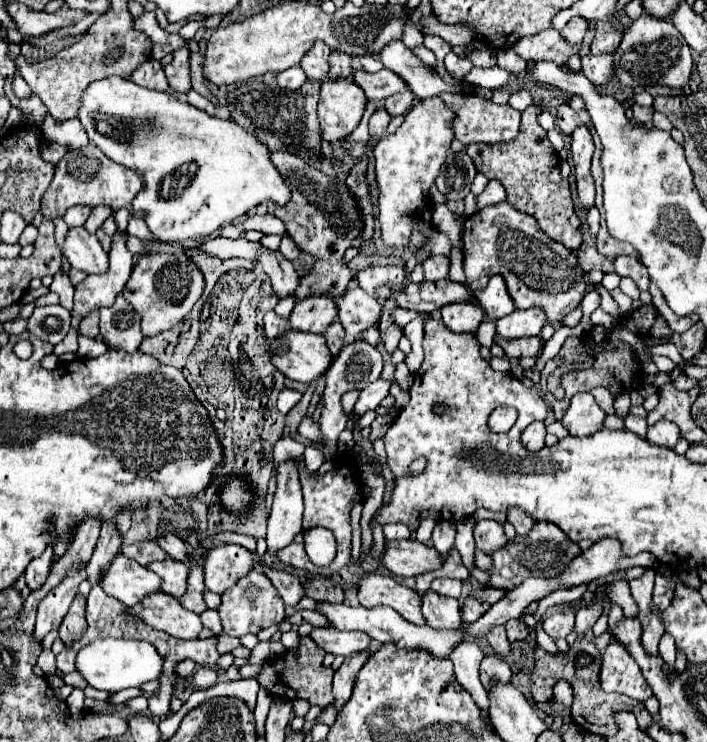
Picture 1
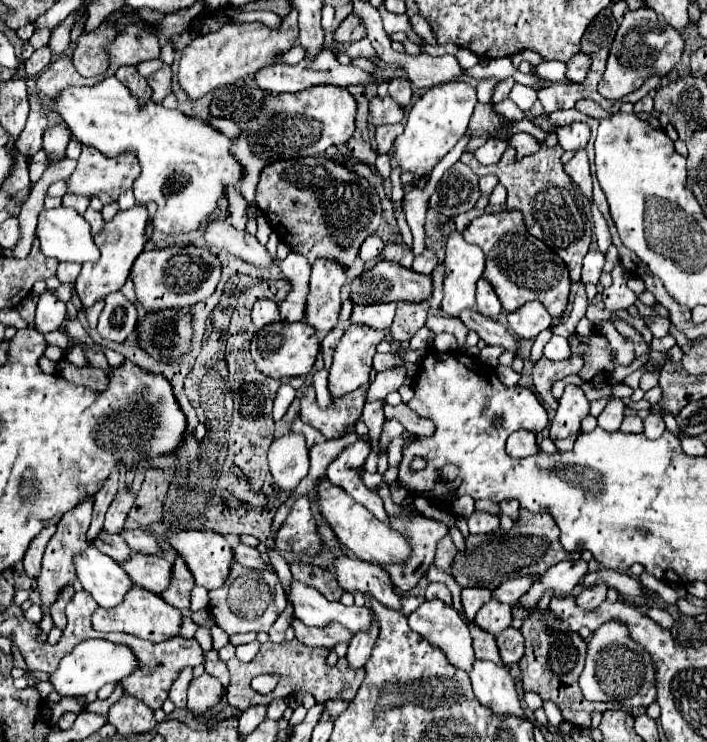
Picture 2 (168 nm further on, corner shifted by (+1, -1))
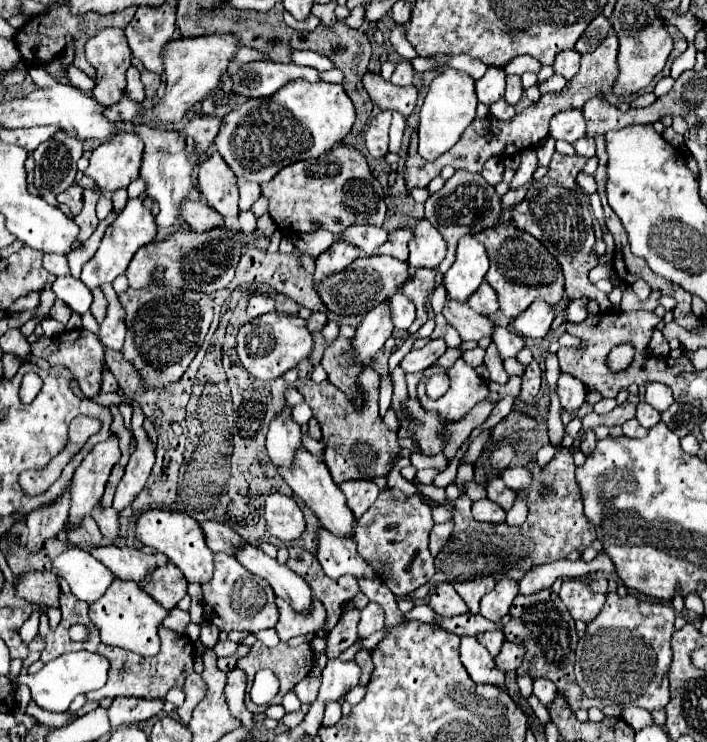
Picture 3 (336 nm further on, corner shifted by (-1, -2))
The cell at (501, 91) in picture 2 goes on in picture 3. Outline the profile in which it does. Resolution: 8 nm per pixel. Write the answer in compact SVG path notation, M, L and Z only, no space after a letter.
M506 76L506 94L504 98L510 102L510 104L516 104L520 98L522 98L522 80L520 76Z

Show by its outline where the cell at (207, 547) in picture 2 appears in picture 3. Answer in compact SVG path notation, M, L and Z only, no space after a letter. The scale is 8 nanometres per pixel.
M160 508L142 512L136 518L134 536L144 546L150 546L150 548L166 554L168 560L182 570L182 574L186 576L188 582L204 584L204 580L212 578L212 552L204 544L204 532L200 532L200 524L194 518L190 518L188 514L176 512L176 510L160 510Z

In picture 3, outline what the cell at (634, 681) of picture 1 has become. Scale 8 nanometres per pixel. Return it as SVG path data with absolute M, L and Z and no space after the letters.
M616 592L606 594L606 604L588 626L584 636L576 648L576 682L584 690L586 696L598 698L604 704L618 704L626 708L628 704L652 710L662 710L670 702L670 684L668 684L668 668L672 660L670 638L674 634L674 610L664 602L644 602L634 594L620 598Z

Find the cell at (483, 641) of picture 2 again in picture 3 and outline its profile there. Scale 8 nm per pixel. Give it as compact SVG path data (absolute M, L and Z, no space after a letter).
M492 630L492 632L480 632L476 638L480 640L480 644L484 644L484 646L488 648L488 652L490 652L492 656L496 656L496 654L500 652L502 644L504 644L504 636L502 636L502 632L500 632L500 630Z

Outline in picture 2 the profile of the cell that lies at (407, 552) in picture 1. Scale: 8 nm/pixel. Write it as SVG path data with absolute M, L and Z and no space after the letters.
M328 481L318 483L318 507L320 507L324 519L328 521L328 525L338 535L340 545L348 553L354 553L358 559L362 559L366 563L374 563L374 565L396 565L396 563L404 563L410 559L412 547L406 541L406 537L398 531L392 531L382 521L374 519L374 515L370 515L370 511L366 507L362 507L350 495L346 495L344 489L340 489Z

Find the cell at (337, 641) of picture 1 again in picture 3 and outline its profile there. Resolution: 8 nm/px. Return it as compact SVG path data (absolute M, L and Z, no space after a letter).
M276 598L276 606L278 606L278 612L280 612L276 632L278 632L282 642L288 642L294 636L314 634L316 630L324 628L326 612L324 612L324 606L320 604L320 600L316 600L316 598L312 600L312 608L308 612L296 612L282 598Z

